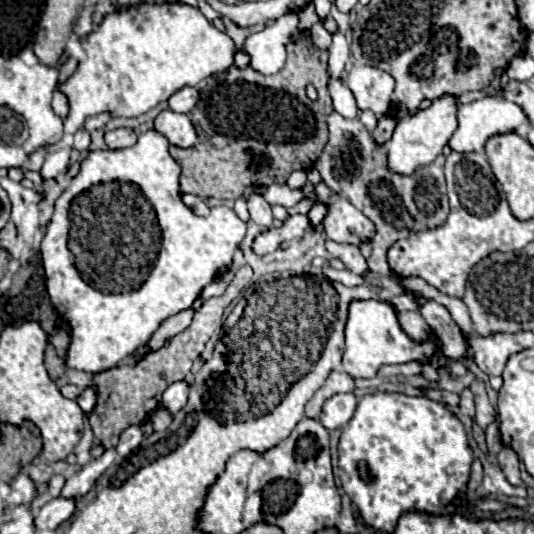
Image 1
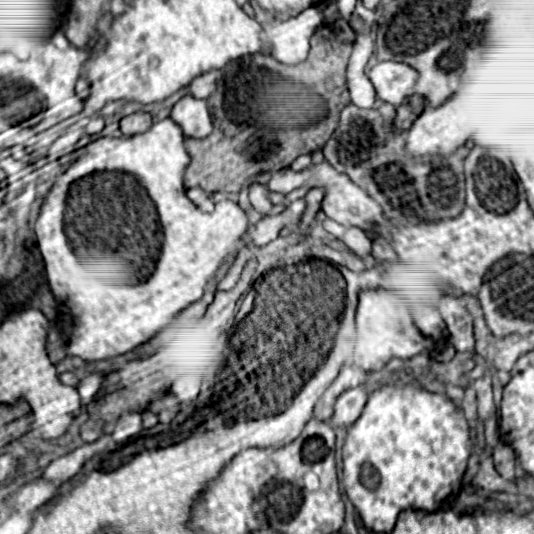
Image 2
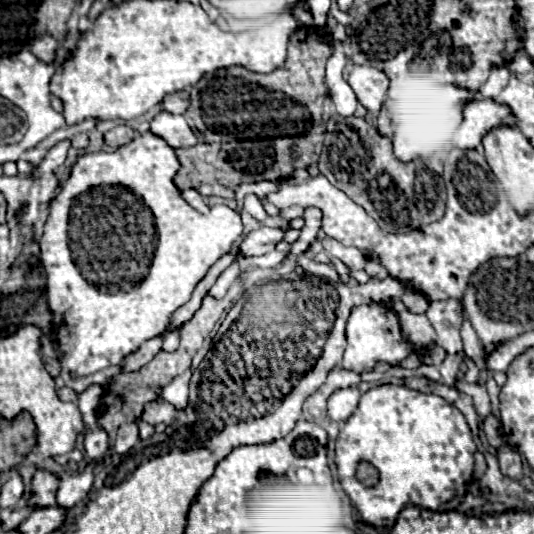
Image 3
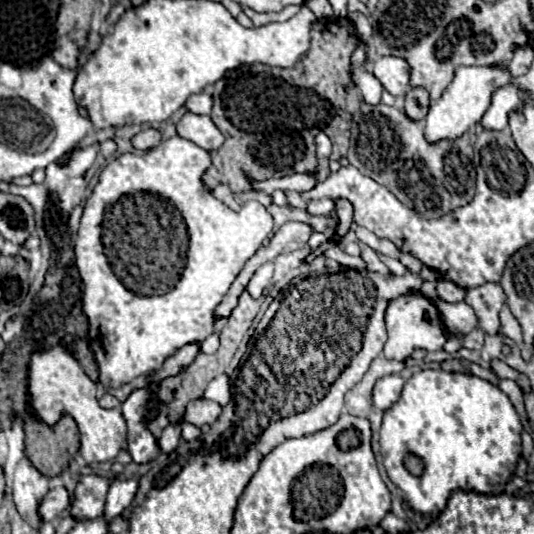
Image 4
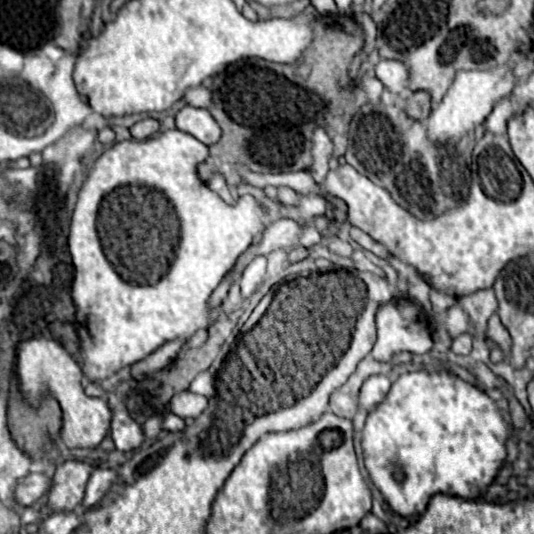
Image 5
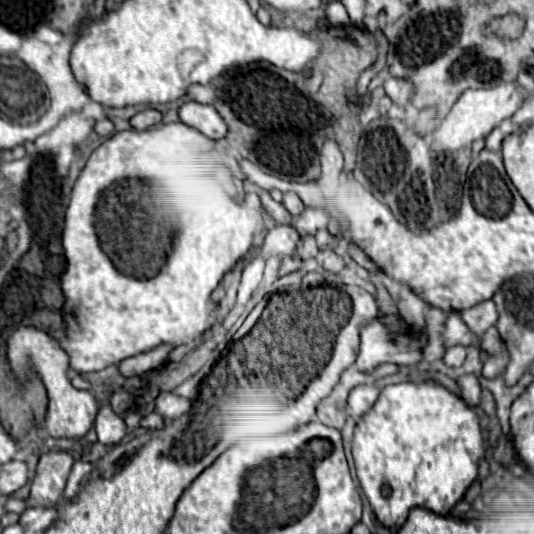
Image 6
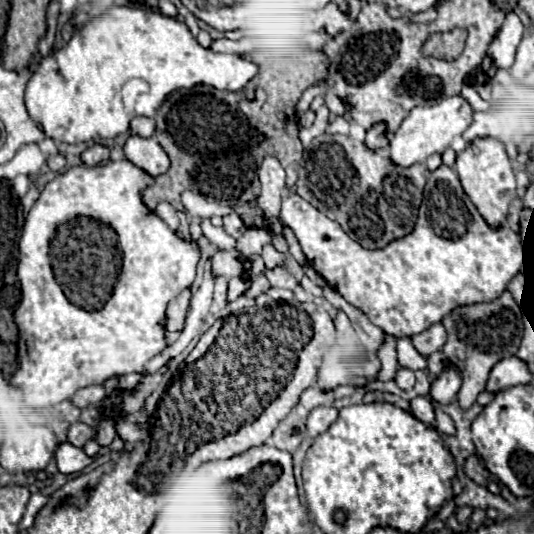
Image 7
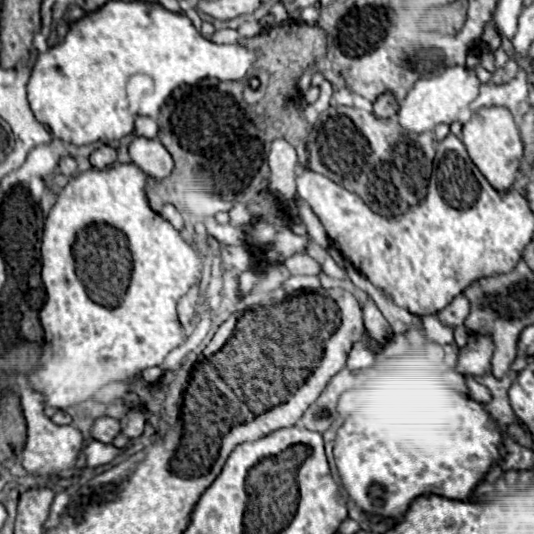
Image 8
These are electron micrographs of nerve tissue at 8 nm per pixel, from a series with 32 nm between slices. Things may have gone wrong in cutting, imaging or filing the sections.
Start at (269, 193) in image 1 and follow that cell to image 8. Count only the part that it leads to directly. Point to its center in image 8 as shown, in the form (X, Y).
(465, 230)

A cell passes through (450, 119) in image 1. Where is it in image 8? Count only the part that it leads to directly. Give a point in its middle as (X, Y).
(438, 100)

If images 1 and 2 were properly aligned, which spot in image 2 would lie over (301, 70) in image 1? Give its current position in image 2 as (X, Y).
(322, 64)

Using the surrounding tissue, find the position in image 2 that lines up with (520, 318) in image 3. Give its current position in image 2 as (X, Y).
(533, 317)

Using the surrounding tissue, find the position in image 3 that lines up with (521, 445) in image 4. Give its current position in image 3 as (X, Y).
(475, 462)

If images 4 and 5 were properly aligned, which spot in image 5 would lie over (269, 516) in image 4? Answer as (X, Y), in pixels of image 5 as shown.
(248, 512)

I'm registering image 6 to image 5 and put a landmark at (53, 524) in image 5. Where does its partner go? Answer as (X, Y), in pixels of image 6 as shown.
(34, 514)

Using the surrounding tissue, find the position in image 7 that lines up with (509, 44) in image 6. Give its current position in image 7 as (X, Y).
(451, 61)

